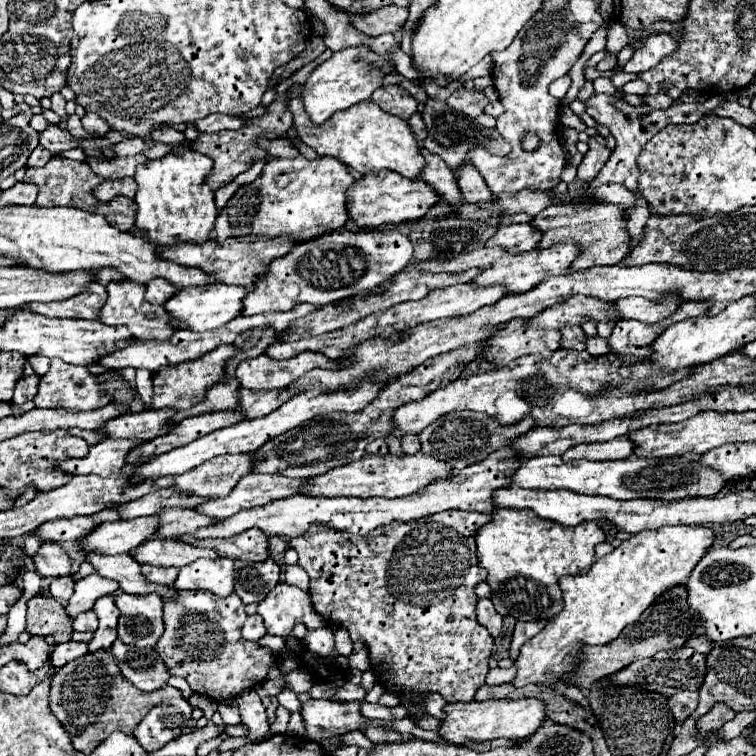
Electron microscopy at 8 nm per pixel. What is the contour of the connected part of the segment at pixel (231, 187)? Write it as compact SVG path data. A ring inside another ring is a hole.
M234 181L234 183L228 183L226 187L220 187L220 189L216 191L216 207L222 209L222 207L228 203L228 199L238 191L238 187L240 187L240 185L238 185L236 181Z

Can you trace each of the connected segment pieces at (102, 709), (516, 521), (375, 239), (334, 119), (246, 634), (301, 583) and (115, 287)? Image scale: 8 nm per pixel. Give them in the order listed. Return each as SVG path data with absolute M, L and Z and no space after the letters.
M98 651L86 653L84 657L70 661L68 667L56 671L50 687L50 711L70 735L74 749L90 755L110 733L120 729L130 735L152 707L178 695L180 691L174 687L162 687L152 693L138 691L118 675L118 665L110 659L110 651Z
M498 509L492 519L476 531L478 563L488 571L486 583L492 589L492 603L500 615L512 615L516 621L550 621L564 607L562 591L558 587L560 577L578 575L588 571L594 563L594 547L606 541L606 535L598 523L580 523L578 527L562 527L550 519L534 515L530 509Z
M338 229L322 237L302 243L294 249L294 255L278 259L274 263L274 275L270 279L258 279L252 295L244 299L242 315L256 315L266 311L290 311L300 303L326 305L338 299L354 295L354 291L374 289L394 273L402 271L412 261L412 243L400 231L368 231L350 233Z
M292 85L288 89L288 97L290 97L288 109L294 115L294 127L296 127L298 135L320 157L332 155L364 175L368 175L368 173L374 175L378 169L392 169L392 171L396 171L404 177L410 177L410 179L420 177L422 167L424 167L424 159L420 155L420 145L412 137L414 133L410 131L408 123L404 119L398 119L396 115L386 113L372 99L366 99L346 111L334 113L322 125L314 125L308 119L308 113L302 103L302 85Z
M256 613L256 615L250 615L242 627L242 637L248 639L248 641L258 641L266 635L266 627L264 627L264 621L262 617Z
M288 565L286 569L284 569L284 581L288 583L288 585L296 585L296 587L300 587L300 589L308 589L308 575L306 575L306 571L302 569L302 567L298 567L298 565Z
M122 281L122 283L110 283L106 287L108 291L108 301L104 305L104 309L100 311L100 321L106 325L124 325L130 329L130 333L136 339L152 339L152 341L166 341L170 339L170 335L174 335L176 327L170 321L170 315L166 313L166 309L162 305L152 305L144 299L146 293L146 285L142 283L134 283L134 281Z

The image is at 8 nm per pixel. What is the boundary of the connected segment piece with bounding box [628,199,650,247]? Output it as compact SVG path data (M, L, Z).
M642 199L642 203L638 203L638 207L632 207L628 211L628 231L632 235L632 247L634 247L634 243L638 243L638 239L642 239L642 231L644 231L648 217L650 217L650 211L648 211L646 199Z

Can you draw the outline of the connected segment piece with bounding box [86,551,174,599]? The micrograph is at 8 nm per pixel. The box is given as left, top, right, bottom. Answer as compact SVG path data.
M94 551L86 553L86 561L96 569L98 575L106 579L114 579L120 583L120 589L132 595L146 595L146 593L158 593L166 599L166 595L174 595L174 589L158 583L150 583L142 579L140 565L128 555L96 555Z

